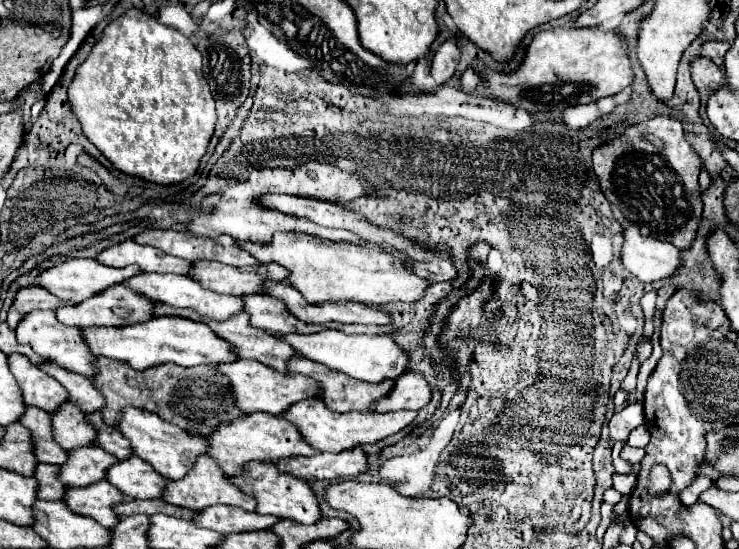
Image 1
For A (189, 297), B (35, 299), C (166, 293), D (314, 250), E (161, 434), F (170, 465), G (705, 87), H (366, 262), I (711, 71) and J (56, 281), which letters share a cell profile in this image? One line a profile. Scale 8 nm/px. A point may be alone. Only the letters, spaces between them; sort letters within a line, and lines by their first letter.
A C
B
D H
E F
G I
J

